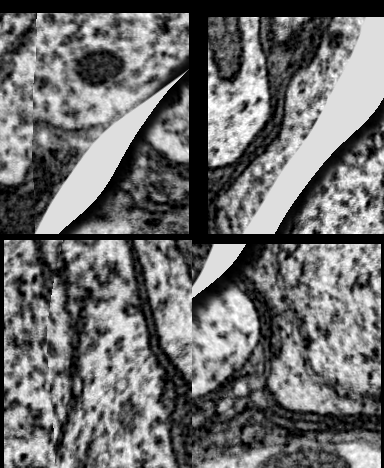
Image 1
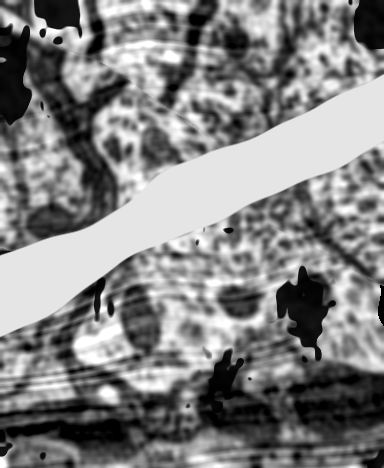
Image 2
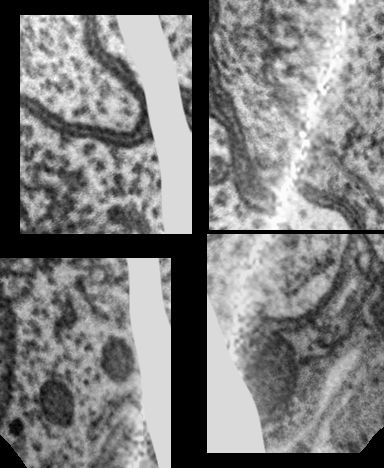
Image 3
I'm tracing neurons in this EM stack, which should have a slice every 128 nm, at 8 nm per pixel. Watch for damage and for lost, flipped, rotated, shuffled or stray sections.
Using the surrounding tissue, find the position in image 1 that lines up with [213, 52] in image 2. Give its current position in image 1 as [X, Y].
[118, 282]

